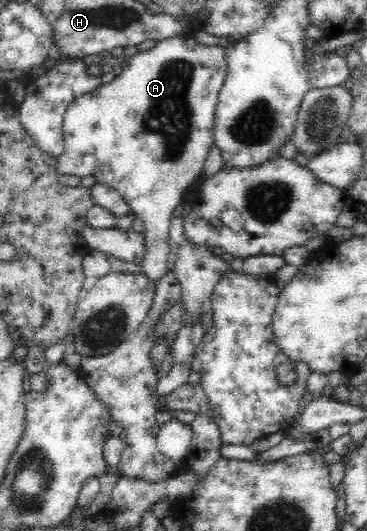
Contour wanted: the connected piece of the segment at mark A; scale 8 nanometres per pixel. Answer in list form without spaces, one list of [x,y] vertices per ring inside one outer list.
[[[191,33],[184,36],[176,36],[170,39],[164,39],[156,43],[156,46],[150,51],[143,53],[137,52],[133,57],[126,58],[122,64],[123,71],[110,84],[102,84],[86,95],[78,97],[68,107],[63,119],[63,136],[65,139],[64,149],[57,157],[56,170],[58,175],[74,175],[81,179],[92,176],[96,179],[97,184],[108,185],[113,187],[131,207],[131,211],[144,222],[143,234],[146,238],[146,251],[141,266],[143,274],[148,280],[156,283],[167,272],[166,259],[168,259],[168,228],[172,219],[172,211],[176,205],[181,204],[182,196],[186,193],[188,187],[193,186],[196,180],[201,176],[204,164],[213,146],[213,123],[215,110],[217,107],[220,90],[228,77],[228,65],[226,62],[224,47],[214,45],[207,47],[199,45],[198,41],[193,38]]]

